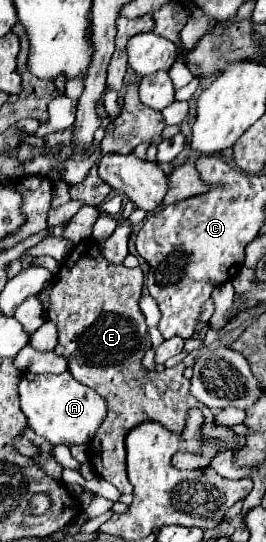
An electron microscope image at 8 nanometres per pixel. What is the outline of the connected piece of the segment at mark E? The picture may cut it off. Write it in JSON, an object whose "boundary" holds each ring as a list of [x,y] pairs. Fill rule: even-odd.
{"boundary":[[[85,239],[73,247],[73,255],[39,293],[45,319],[53,321],[59,329],[55,353],[67,357],[69,365],[73,359],[85,363],[85,369],[89,369],[89,387],[107,401],[107,417],[89,443],[89,463],[95,475],[115,485],[119,493],[133,491],[125,471],[125,437],[139,423],[157,421],[169,431],[181,433],[185,413],[191,407],[199,407],[203,411],[201,433],[217,433],[217,439],[227,447],[237,445],[237,435],[229,427],[213,425],[213,413],[189,393],[189,380],[183,374],[186,366],[182,362],[162,372],[143,373],[141,359],[151,347],[145,317],[137,305],[143,284],[141,267],[127,269],[123,265],[111,265],[101,255],[97,241]]]}

